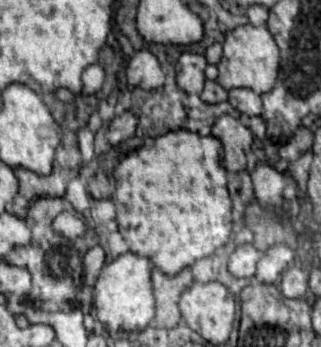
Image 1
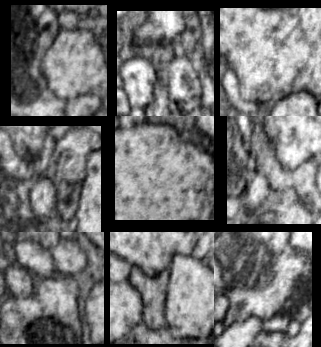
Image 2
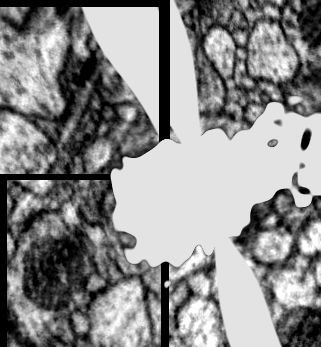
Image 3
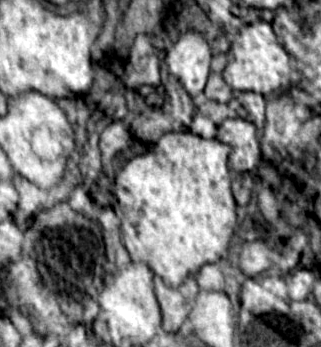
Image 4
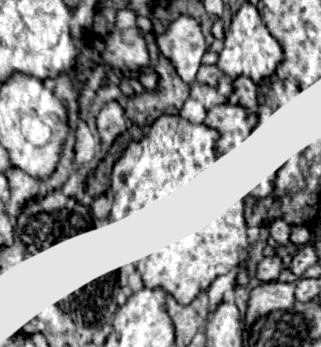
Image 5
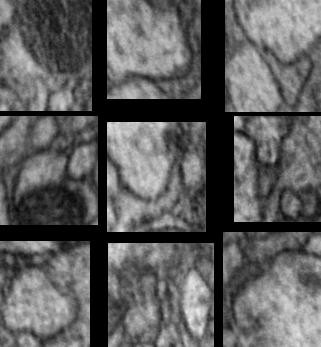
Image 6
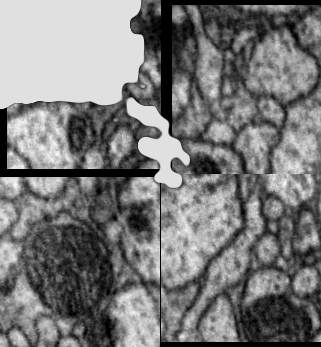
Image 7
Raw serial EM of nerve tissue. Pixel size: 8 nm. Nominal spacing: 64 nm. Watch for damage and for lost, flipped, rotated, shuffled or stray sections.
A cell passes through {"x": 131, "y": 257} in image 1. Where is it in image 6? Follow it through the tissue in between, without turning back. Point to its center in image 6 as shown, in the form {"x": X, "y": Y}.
{"x": 250, "y": 89}

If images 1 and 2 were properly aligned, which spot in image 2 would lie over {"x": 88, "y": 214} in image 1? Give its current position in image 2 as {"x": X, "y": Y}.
{"x": 247, "y": 208}

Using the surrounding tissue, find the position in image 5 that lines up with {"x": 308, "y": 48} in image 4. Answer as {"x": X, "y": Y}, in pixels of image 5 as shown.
{"x": 287, "y": 27}

